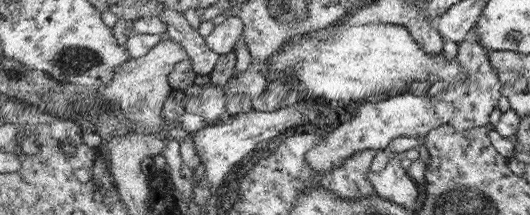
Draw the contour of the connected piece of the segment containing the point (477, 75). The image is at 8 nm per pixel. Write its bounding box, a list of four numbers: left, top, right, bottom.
[308,39,503,170]

